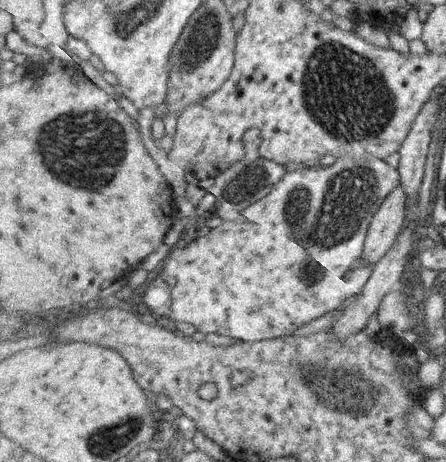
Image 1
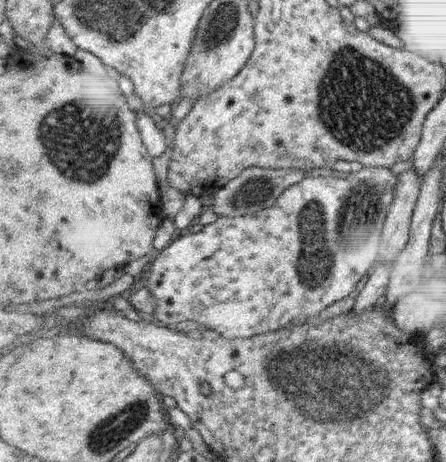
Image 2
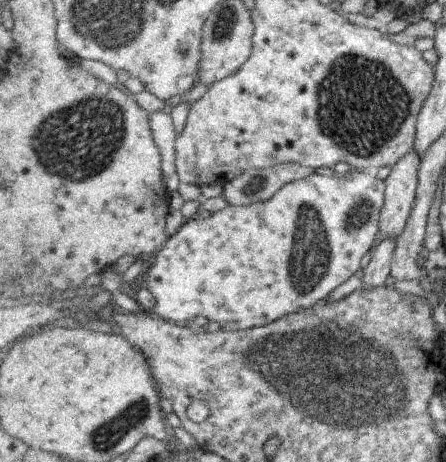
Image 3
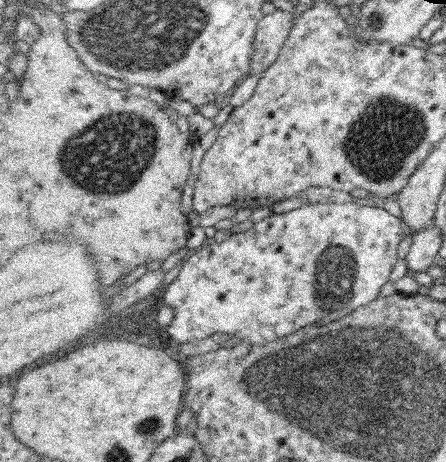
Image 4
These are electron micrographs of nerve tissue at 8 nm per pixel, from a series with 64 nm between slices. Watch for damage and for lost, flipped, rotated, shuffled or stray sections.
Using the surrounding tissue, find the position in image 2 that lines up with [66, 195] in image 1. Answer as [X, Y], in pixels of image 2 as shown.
[66, 189]

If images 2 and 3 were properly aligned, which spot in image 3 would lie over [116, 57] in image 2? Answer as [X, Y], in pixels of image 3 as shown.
[119, 58]

